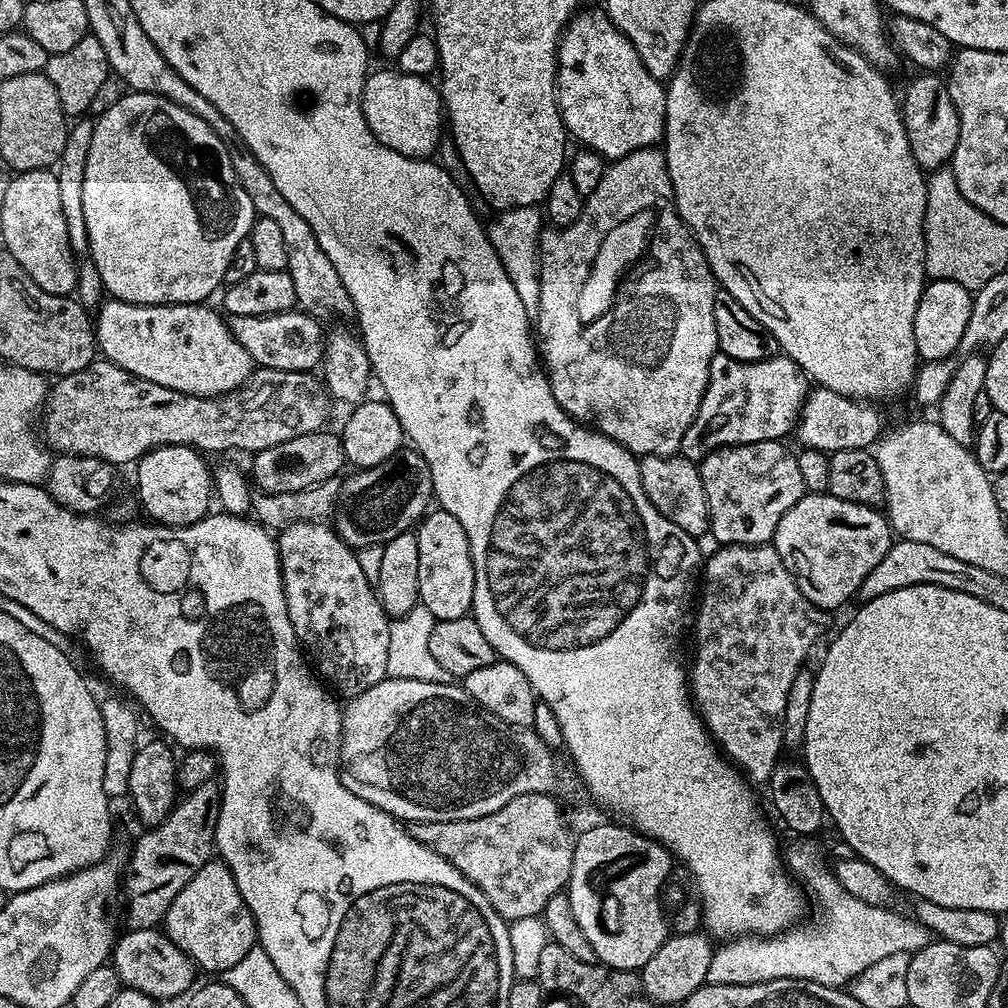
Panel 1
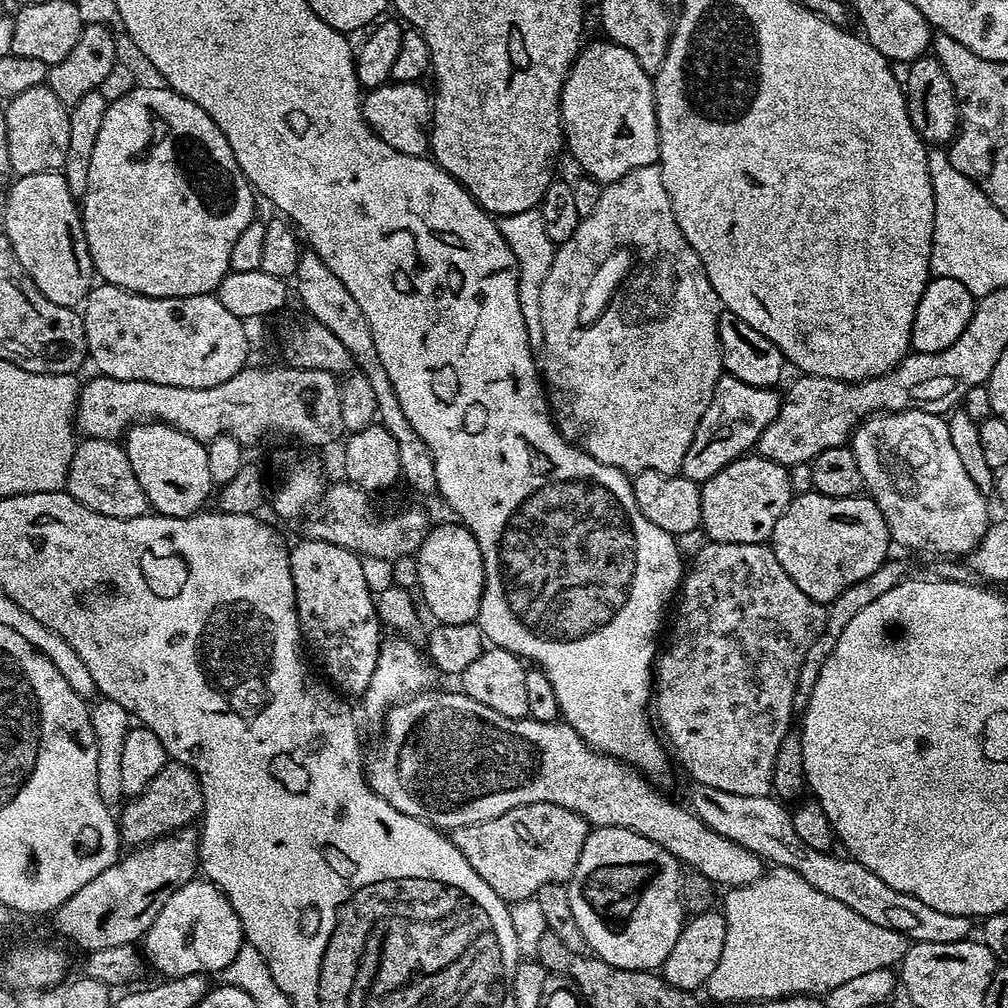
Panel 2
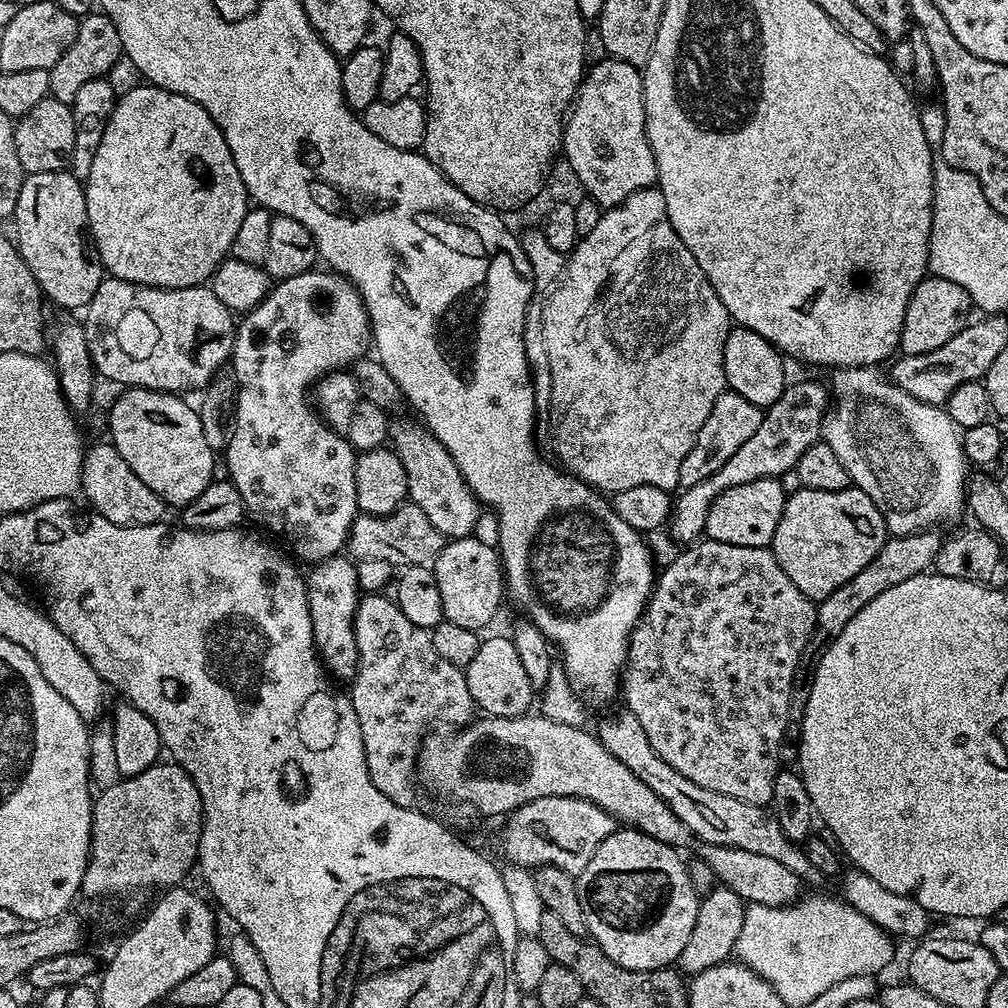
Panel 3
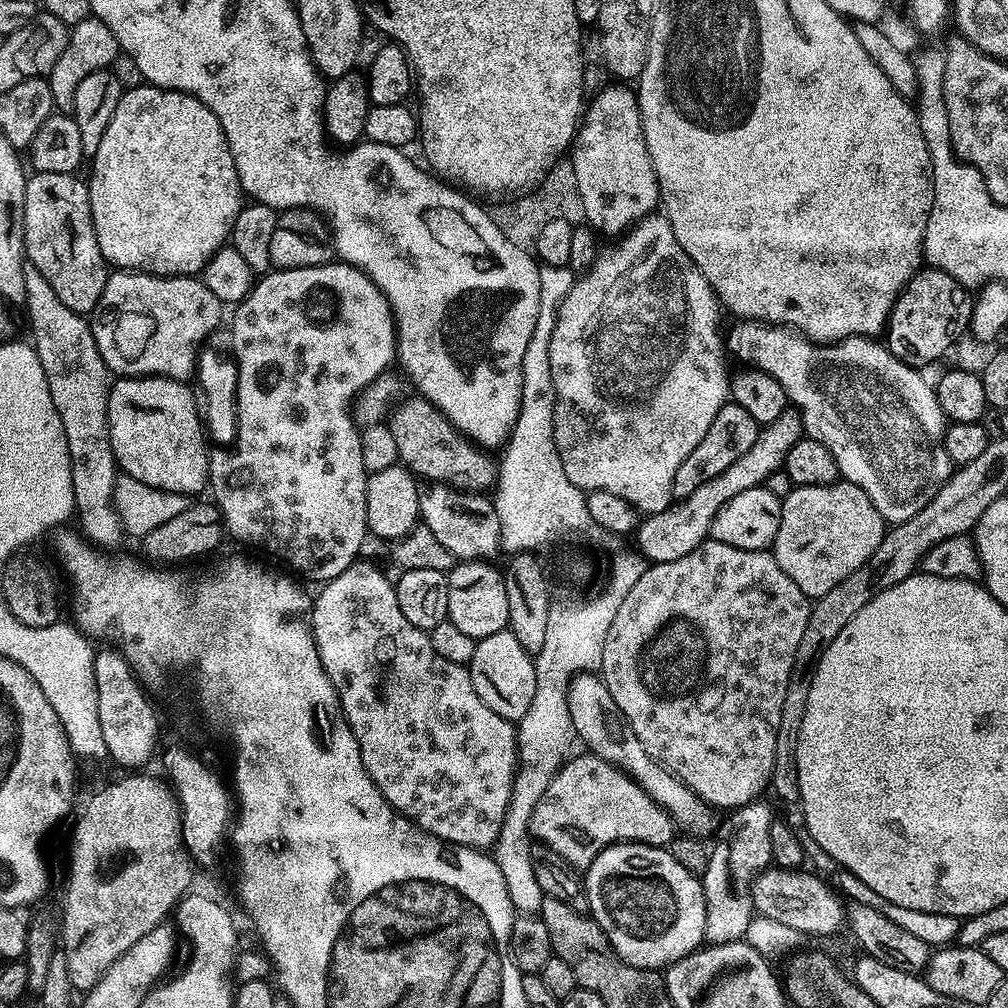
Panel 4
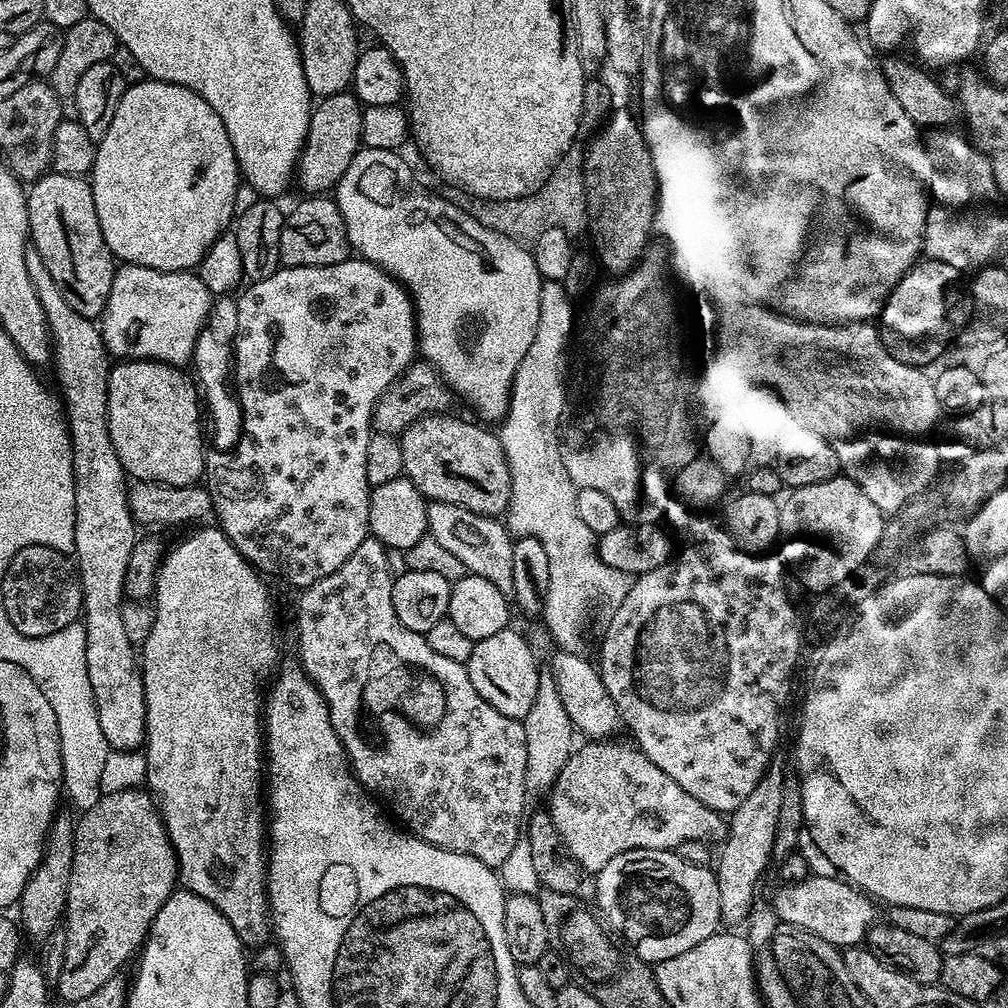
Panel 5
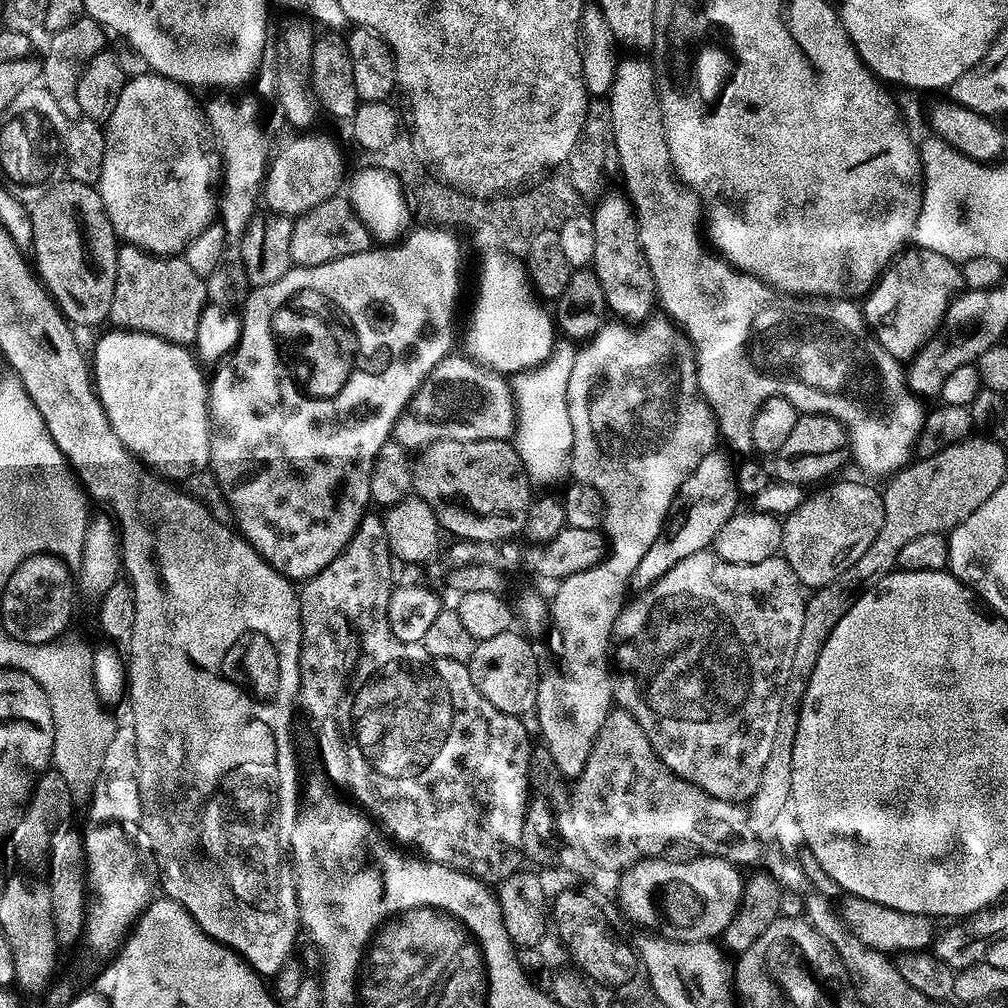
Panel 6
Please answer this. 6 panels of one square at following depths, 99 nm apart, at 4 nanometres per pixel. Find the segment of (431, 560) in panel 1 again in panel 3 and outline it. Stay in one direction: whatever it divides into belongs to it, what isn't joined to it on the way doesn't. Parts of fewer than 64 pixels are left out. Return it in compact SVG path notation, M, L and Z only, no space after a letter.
M475 535L449 539L437 554L431 570L442 593L444 619L457 626L484 630L496 616L500 603L506 600L504 569L500 563L499 551L493 545L477 540Z

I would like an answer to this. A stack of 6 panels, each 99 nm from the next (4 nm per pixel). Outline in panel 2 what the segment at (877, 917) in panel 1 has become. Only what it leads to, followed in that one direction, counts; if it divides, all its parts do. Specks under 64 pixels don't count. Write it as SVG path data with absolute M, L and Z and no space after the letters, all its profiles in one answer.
M773 865L760 876L758 882L727 889L724 895L725 945L722 946L718 966L704 987L705 993L720 1002L773 1000L795 995L826 996L861 974L899 965L910 943L906 936L869 922L842 902L814 889L810 882L790 867Z

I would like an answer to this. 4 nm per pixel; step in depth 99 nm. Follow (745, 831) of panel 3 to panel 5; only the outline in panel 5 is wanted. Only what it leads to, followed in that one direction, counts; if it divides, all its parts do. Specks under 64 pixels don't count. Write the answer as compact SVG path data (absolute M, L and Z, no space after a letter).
M560 650L553 658L552 677L558 686L558 698L562 698L562 706L566 706L566 714L570 718L573 729L580 732L588 740L606 740L621 731L622 721L618 714L618 706L614 706L614 698L606 690L600 677L600 669L592 664L576 650Z

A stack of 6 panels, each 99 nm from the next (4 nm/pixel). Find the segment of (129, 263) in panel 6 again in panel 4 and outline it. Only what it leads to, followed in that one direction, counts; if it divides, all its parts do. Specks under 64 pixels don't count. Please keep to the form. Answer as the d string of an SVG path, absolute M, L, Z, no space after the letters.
M116 270L109 275L102 298L98 298L95 310L90 313L90 323L94 342L98 342L98 354L102 354L109 373L120 378L168 376L187 381L188 375L191 377L196 371L201 348L221 327L220 311L220 300L196 276L153 276L151 272Z

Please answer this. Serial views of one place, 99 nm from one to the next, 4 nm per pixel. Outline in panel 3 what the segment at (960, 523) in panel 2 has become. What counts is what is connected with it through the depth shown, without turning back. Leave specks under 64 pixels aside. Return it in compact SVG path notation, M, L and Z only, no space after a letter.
M873 366L870 368L838 368L831 373L830 396L832 401L827 414L824 416L823 443L828 444L830 450L834 450L834 454L838 454L838 462L842 462L842 466L846 466L849 481L855 487L864 491L870 498L870 502L874 502L874 506L878 506L878 510L884 519L884 525L888 527L888 531L892 536L910 536L914 532L932 530L940 526L936 524L952 524L960 515L965 515L966 512L966 475L964 476L966 461L961 429L957 428L943 407L918 402L918 398L910 398L910 394L906 394L906 390L902 390L892 383L891 379L885 373L883 376L880 371L879 367Z

